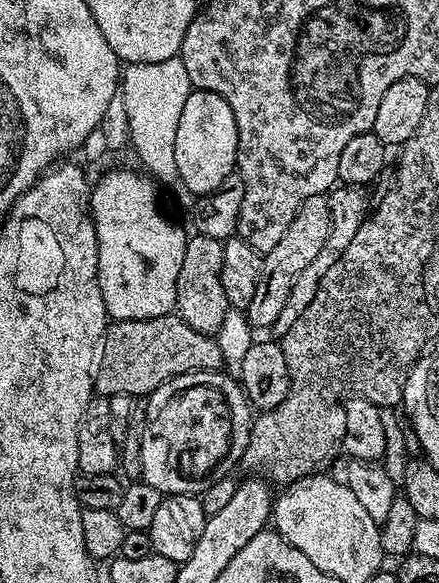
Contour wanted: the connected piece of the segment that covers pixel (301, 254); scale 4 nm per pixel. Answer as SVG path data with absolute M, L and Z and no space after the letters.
M326 195L305 198L301 202L301 210L297 210L297 218L289 222L289 230L285 230L281 242L273 246L263 256L263 269L261 270L261 282L257 282L257 291L253 294L253 302L245 309L247 323L252 329L268 328L274 329L277 322L277 314L281 314L281 306L289 298L291 280L295 273L305 270L313 258L317 258L321 246L325 246L325 238L329 238L331 229L331 202Z

